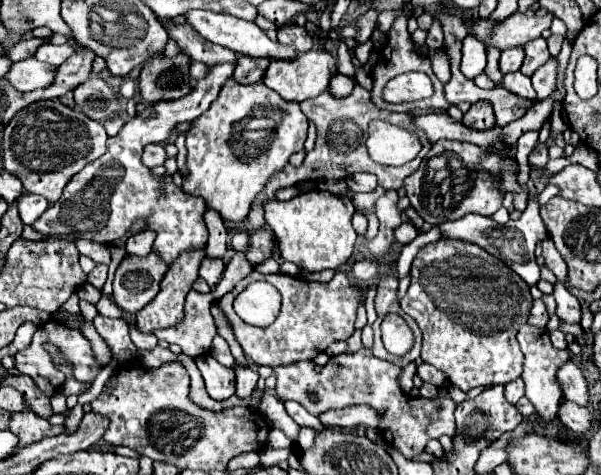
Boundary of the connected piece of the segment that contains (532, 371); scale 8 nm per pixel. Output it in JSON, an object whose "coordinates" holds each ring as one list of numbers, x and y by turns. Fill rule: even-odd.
{"coordinates":[[524,324,518,330,518,342,520,342,520,350,524,354,522,380,526,384,526,398,534,404,534,408,542,420,554,420,558,414,558,402,562,398,562,388,556,380,556,372,564,362,568,362,570,354,566,350,558,350,552,346,548,330,542,330,542,328,536,328,530,324]]}

